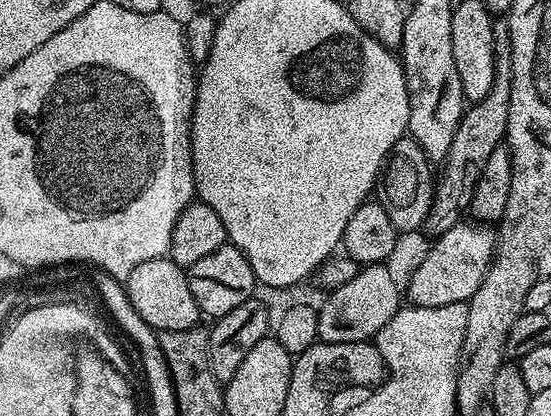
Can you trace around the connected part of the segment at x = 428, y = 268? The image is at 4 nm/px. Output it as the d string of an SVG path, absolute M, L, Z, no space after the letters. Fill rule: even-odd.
M461 220L457 226L450 228L450 232L431 243L433 246L425 252L424 259L408 278L407 301L422 308L442 308L442 304L467 302L474 292L478 292L478 284L482 284L496 256L497 241L497 231L491 225Z

